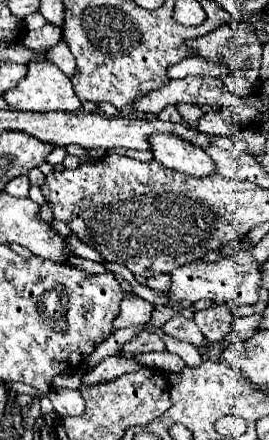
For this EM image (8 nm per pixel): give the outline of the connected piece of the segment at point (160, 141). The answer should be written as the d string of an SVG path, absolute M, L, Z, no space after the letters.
M151 134L147 140L153 158L167 168L195 176L207 176L215 172L215 164L203 148L195 148L191 142L175 134Z

